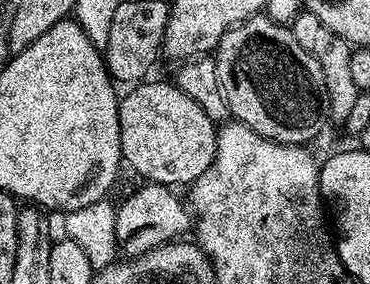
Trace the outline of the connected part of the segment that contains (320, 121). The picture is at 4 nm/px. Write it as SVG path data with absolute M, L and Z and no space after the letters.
M266 16L246 18L221 36L213 51L217 80L221 80L223 95L227 101L230 117L243 122L253 132L286 146L311 144L311 141L329 126L329 100L325 88L325 76L321 76L321 64L309 56L293 36L293 32L282 22Z

